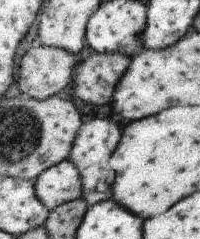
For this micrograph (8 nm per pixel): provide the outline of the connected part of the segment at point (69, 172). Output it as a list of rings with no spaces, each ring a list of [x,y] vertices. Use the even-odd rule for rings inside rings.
[[[71,160],[52,166],[35,182],[37,196],[50,211],[69,201],[81,198],[80,173],[77,165]]]

